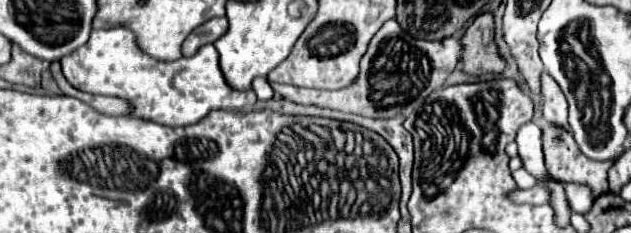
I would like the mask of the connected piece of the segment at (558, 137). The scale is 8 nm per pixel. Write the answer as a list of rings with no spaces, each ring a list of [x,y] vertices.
[[[552,125],[544,131],[544,161],[546,169],[554,179],[566,183],[586,185],[592,197],[600,197],[608,191],[606,173],[612,165],[602,165],[600,161],[590,161],[578,153],[570,129],[554,129]]]

